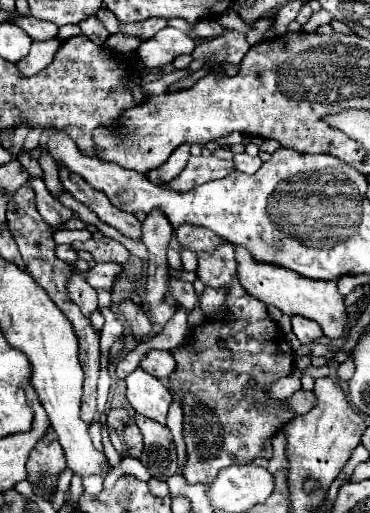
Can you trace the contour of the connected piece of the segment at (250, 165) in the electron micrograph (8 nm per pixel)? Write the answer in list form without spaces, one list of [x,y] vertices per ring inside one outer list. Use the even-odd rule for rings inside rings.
[[[244,152],[244,154],[236,154],[232,162],[234,162],[234,168],[236,168],[236,170],[246,172],[246,174],[254,174],[254,172],[262,166],[262,160],[260,160],[258,156],[252,158],[252,156],[248,156],[246,152]]]

